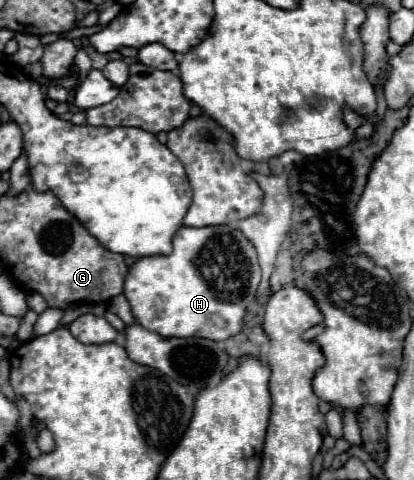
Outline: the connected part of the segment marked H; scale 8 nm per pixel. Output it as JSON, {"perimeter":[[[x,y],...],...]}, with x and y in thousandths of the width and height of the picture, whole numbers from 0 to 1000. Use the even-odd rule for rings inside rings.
{"perimeter":[[[522,469],[522,473],[435,473],[420,490],[420,523],[411,531],[367,531],[367,535],[338,535],[319,556],[314,569],[300,585],[300,615],[319,640],[319,652],[329,660],[329,673],[338,673],[348,685],[372,690],[391,702],[493,702],[493,706],[512,706],[512,710],[541,710],[560,698],[570,698],[585,685],[585,665],[594,656],[594,640],[604,635],[604,627],[618,619],[618,602],[628,590],[628,552],[623,552],[623,535],[618,535],[618,519],[609,515],[609,506],[585,490],[585,481],[575,481],[560,469]]]}

